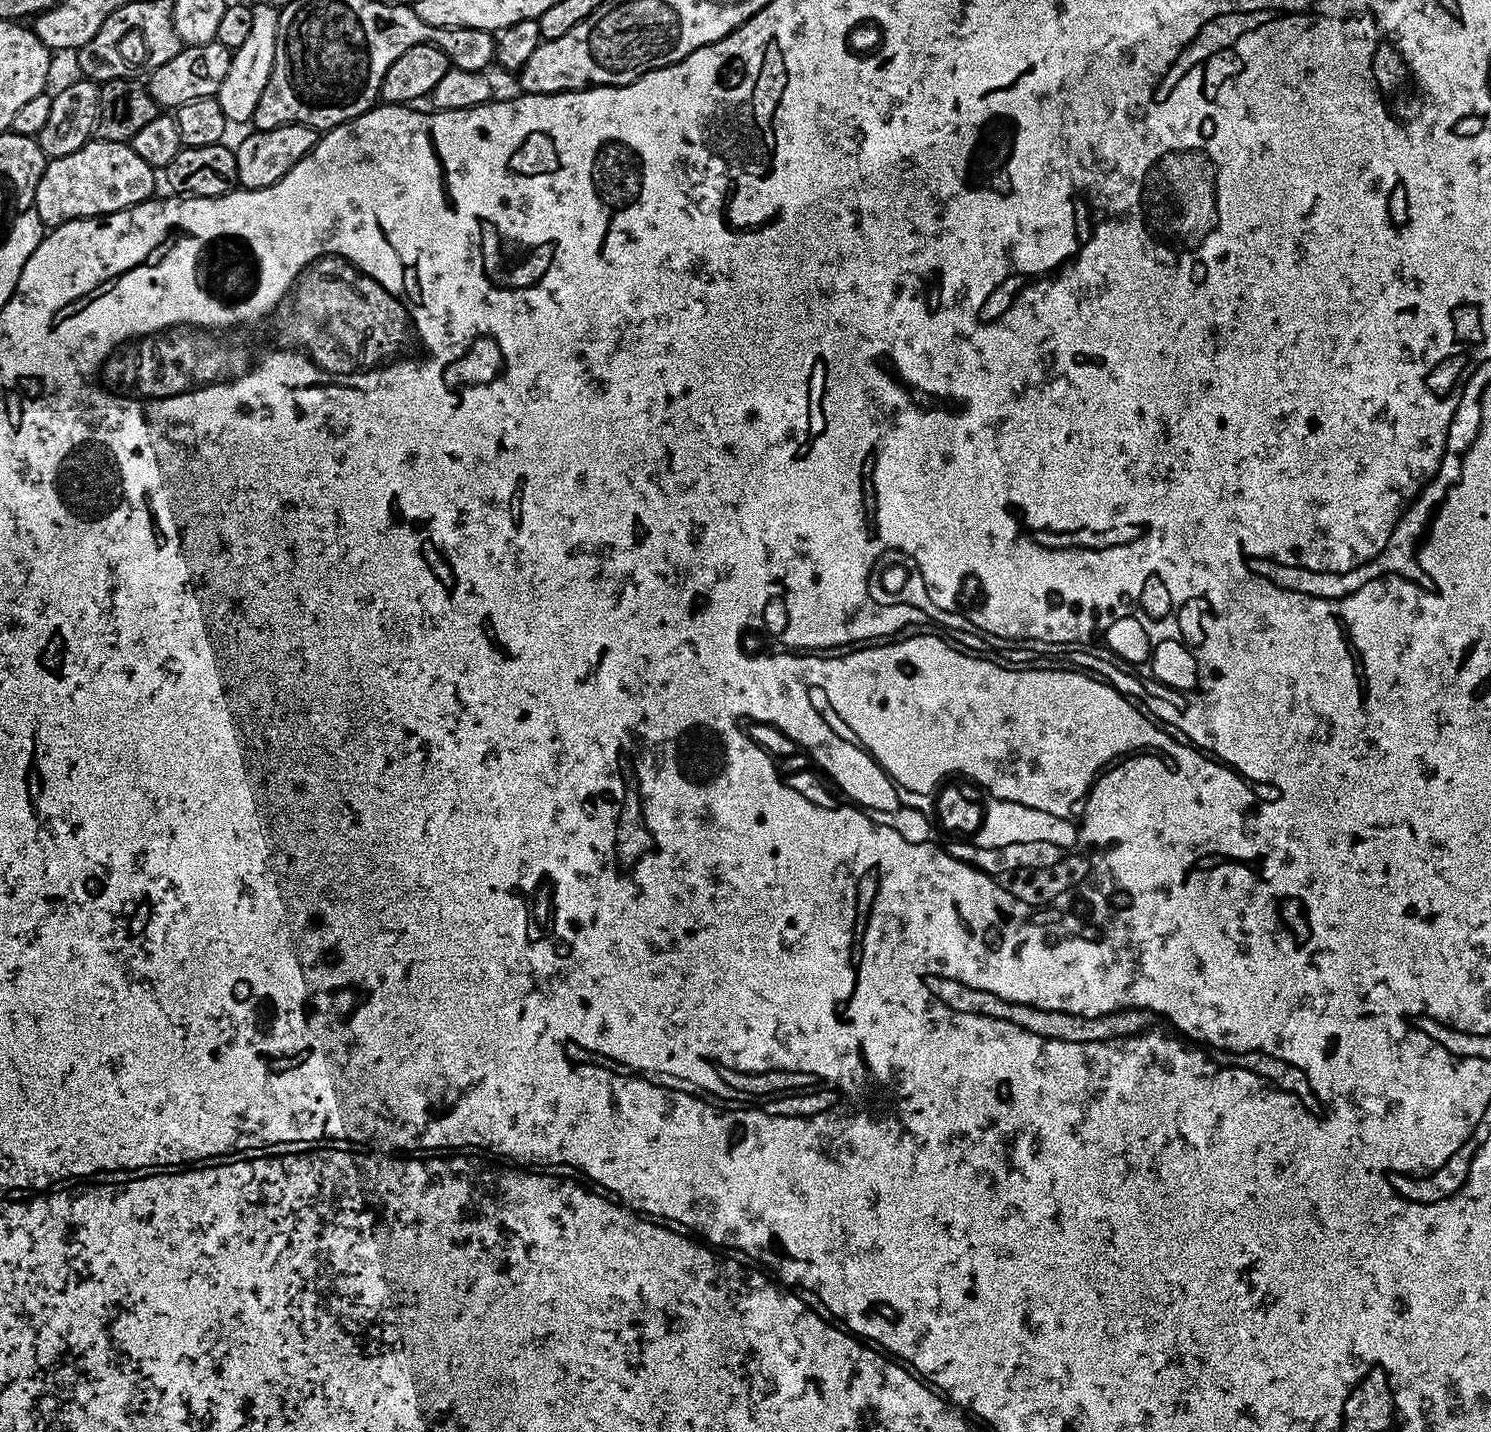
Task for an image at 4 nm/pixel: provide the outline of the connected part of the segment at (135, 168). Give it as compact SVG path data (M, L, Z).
M91 139L83 144L74 154L66 154L57 160L49 159L44 168L42 182L38 182L36 203L34 205L38 218L46 226L65 224L67 220L83 220L85 218L103 218L123 208L133 208L143 200L153 199L156 188L157 169L152 168L143 158L134 154L131 143L106 142L105 140Z

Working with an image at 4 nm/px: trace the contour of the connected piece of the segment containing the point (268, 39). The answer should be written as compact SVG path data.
M270 3L256 4L253 7L254 26L246 42L234 49L232 65L226 70L226 78L222 78L222 86L218 86L215 98L218 106L222 106L222 114L233 124L248 124L254 110L258 110L258 98L262 98L262 90L266 90L266 82L272 77L274 54L278 42L278 22L280 13Z

